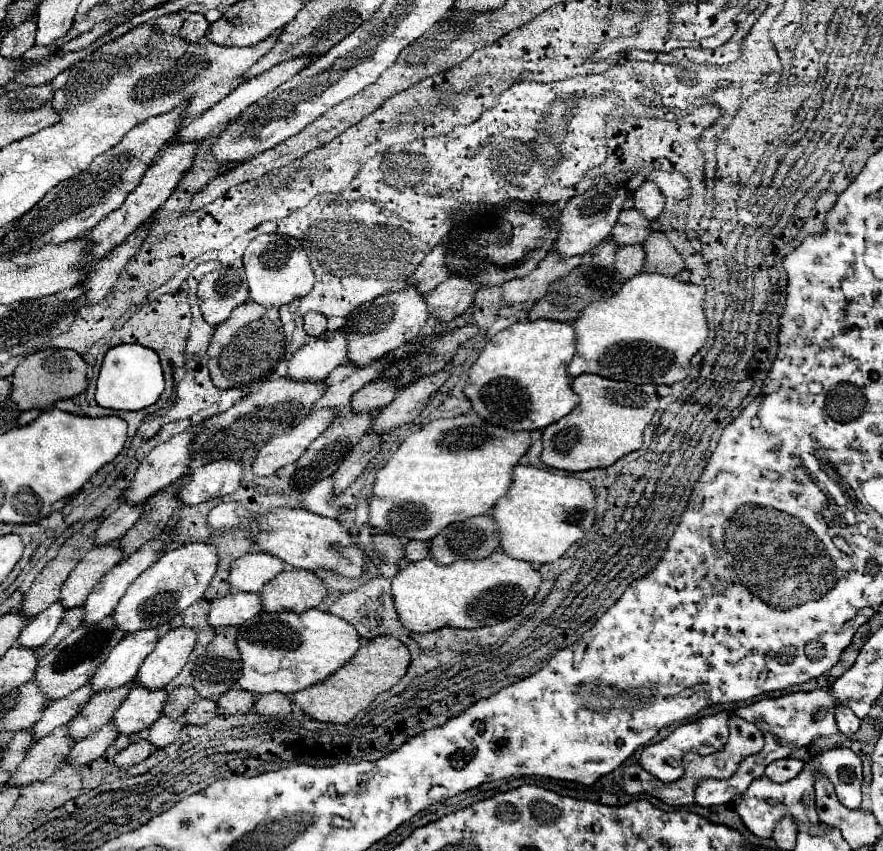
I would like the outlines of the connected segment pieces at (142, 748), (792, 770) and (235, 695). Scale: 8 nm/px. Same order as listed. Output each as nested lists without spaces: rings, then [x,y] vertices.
[[[139,741],[139,743],[131,743],[127,749],[123,749],[121,753],[117,753],[113,757],[113,763],[119,767],[119,769],[127,769],[135,763],[141,763],[143,759],[147,759],[151,753],[153,753],[153,745],[149,741]]]
[[[787,757],[787,759],[777,759],[777,761],[773,761],[773,763],[765,769],[765,777],[771,779],[771,781],[775,781],[775,783],[783,783],[783,781],[793,779],[793,777],[799,773],[799,769],[803,769],[803,765],[805,765],[805,761],[791,759],[791,757]]]
[[[227,691],[217,699],[217,707],[219,707],[219,713],[239,715],[239,713],[249,713],[253,709],[253,701],[255,701],[253,693]]]

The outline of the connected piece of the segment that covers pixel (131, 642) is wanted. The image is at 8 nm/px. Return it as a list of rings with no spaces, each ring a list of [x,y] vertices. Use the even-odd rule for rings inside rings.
[[[145,629],[139,633],[125,635],[119,645],[115,645],[109,653],[109,657],[97,665],[95,675],[91,677],[89,685],[95,693],[105,689],[119,689],[127,683],[131,683],[137,675],[137,669],[141,667],[143,659],[153,651],[159,635],[155,629]]]

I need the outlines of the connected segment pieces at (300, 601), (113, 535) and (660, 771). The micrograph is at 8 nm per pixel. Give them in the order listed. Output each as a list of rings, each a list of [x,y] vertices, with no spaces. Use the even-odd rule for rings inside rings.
[[[301,569],[283,571],[279,577],[273,577],[261,591],[261,607],[265,611],[293,611],[303,613],[305,609],[317,607],[327,589],[323,581],[311,573]]]
[[[121,503],[115,513],[111,513],[97,529],[95,533],[95,545],[109,545],[115,539],[121,539],[139,519],[143,507],[141,505],[129,505]]]
[[[717,713],[717,715],[709,715],[709,717],[701,717],[699,721],[693,721],[693,723],[685,723],[685,725],[679,725],[667,739],[659,741],[659,743],[653,743],[653,745],[647,745],[639,757],[639,763],[641,767],[651,773],[653,777],[661,779],[663,783],[673,783],[677,781],[681,775],[683,775],[683,765],[681,765],[681,759],[683,759],[683,753],[689,753],[689,751],[695,751],[699,755],[707,755],[707,753],[713,753],[713,751],[719,751],[723,749],[723,745],[727,743],[727,737],[729,737],[729,731],[727,731],[727,719],[729,719],[729,713]]]

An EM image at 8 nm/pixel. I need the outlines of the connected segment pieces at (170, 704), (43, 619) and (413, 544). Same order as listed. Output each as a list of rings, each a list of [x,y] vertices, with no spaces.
[[[181,685],[181,687],[175,687],[175,689],[167,689],[167,705],[163,707],[163,715],[179,719],[185,713],[185,709],[197,699],[199,699],[199,695],[191,685]]]
[[[53,603],[51,607],[47,607],[43,613],[35,615],[21,631],[17,645],[19,647],[29,647],[29,649],[37,649],[41,647],[57,629],[57,625],[61,623],[63,617],[63,607],[61,603]]]
[[[407,541],[405,543],[405,559],[419,561],[429,555],[429,541]]]

